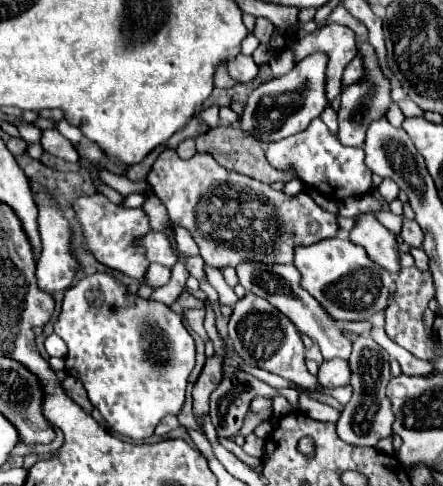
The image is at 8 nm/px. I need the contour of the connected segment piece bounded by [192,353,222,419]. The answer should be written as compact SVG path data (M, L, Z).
M214 353L212 357L206 357L204 369L198 377L198 381L194 383L192 389L192 397L194 397L194 413L200 419L204 413L208 413L208 399L210 393L218 387L218 383L222 381L222 357L218 353Z

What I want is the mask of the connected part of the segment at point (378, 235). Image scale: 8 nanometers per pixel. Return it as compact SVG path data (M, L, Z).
M360 215L358 225L350 231L350 241L362 245L368 251L368 257L390 273L400 271L400 253L396 233L386 229L376 217Z

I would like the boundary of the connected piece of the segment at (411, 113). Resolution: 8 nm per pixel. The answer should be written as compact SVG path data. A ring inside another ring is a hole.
M404 99L398 105L400 105L400 109L402 109L402 113L406 117L422 117L424 115L424 111L420 111L420 107L414 101L410 101L410 99Z

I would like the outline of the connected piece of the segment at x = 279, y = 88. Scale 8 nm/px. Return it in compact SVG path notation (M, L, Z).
M310 53L302 61L294 65L292 71L280 77L270 77L270 81L256 87L246 103L246 111L240 117L240 127L246 133L252 133L260 137L264 143L268 141L280 141L284 137L296 135L306 129L306 125L320 117L320 113L328 107L326 97L326 65L328 55L326 53Z

